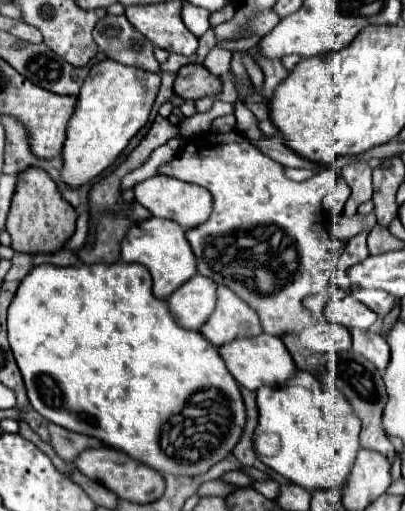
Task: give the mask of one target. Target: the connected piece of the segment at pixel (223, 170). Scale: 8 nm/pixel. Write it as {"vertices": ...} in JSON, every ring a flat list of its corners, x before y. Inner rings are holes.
{"vertices":[[232,130,226,134,206,132,194,136,184,148,172,158,172,162,158,168,158,174,166,174,190,184,204,186,214,198,214,212,208,222,186,232,186,238,194,250,198,272,216,284,226,284,236,292,246,304,250,304,262,322,266,334,288,334,298,332,312,324,312,316,304,310,302,300,312,294,326,290,332,272,336,270,336,260,346,242,336,242,326,230,324,238,316,230,320,228,314,216,310,216,310,200,316,200,318,194,326,194,336,170,316,172,310,180,294,182,284,176,282,164,268,158,252,140]]}

